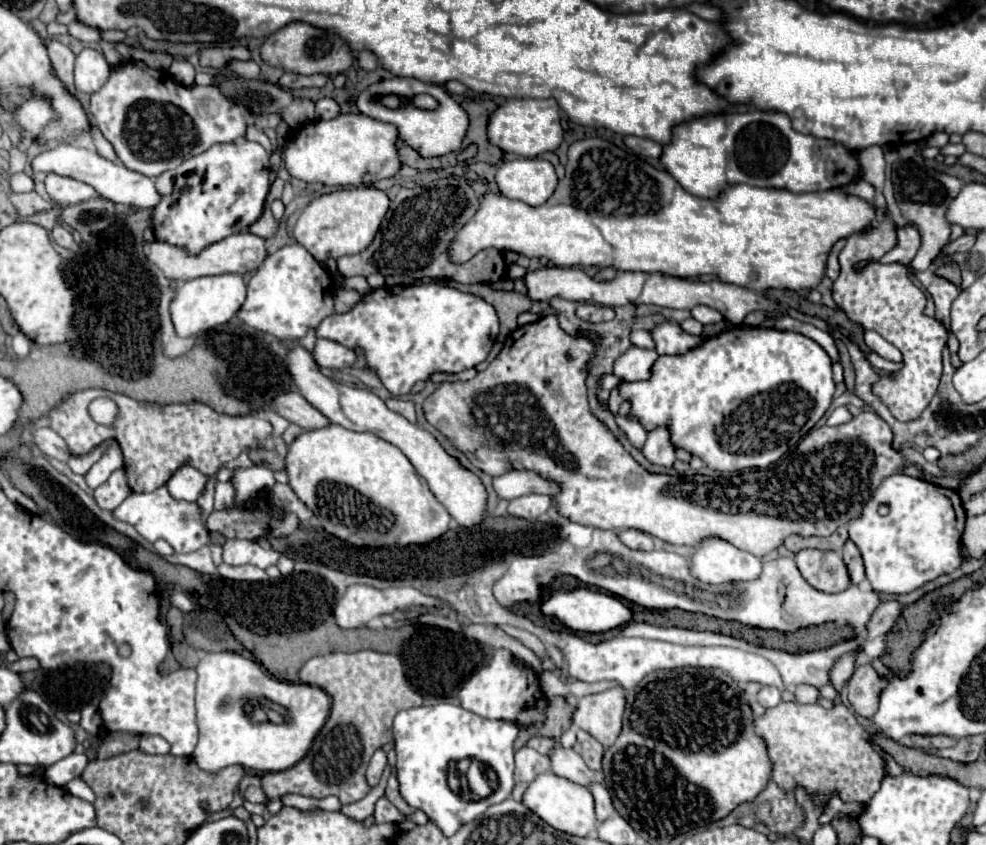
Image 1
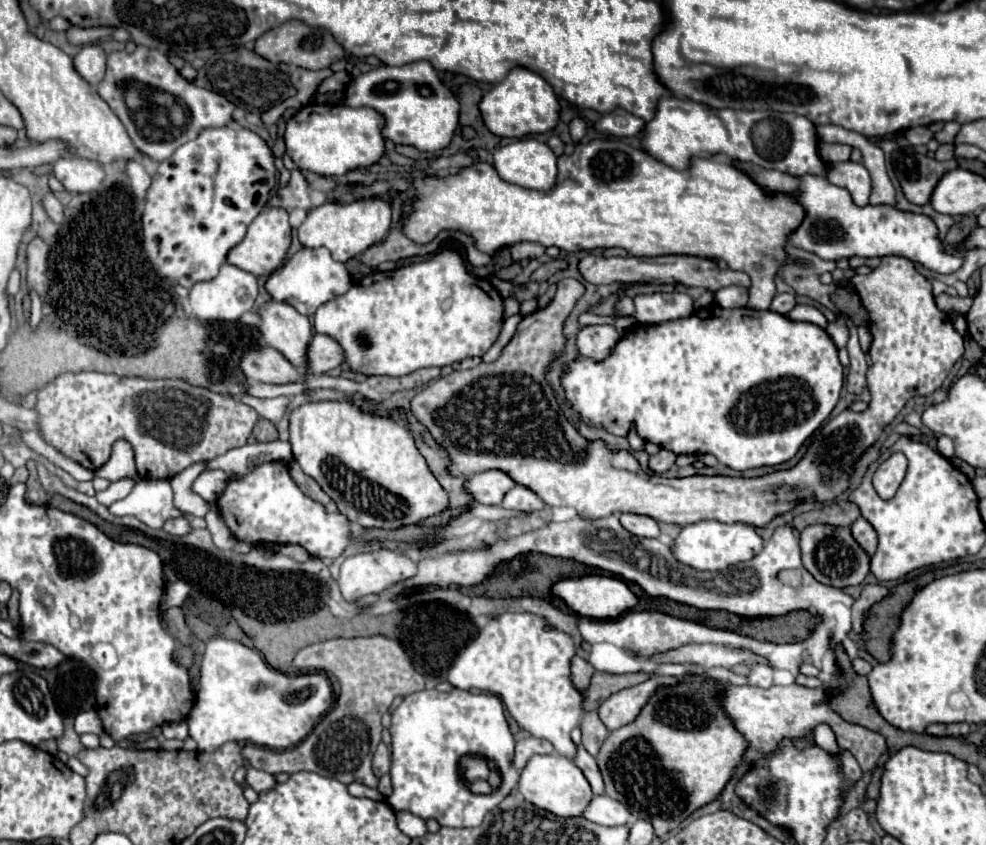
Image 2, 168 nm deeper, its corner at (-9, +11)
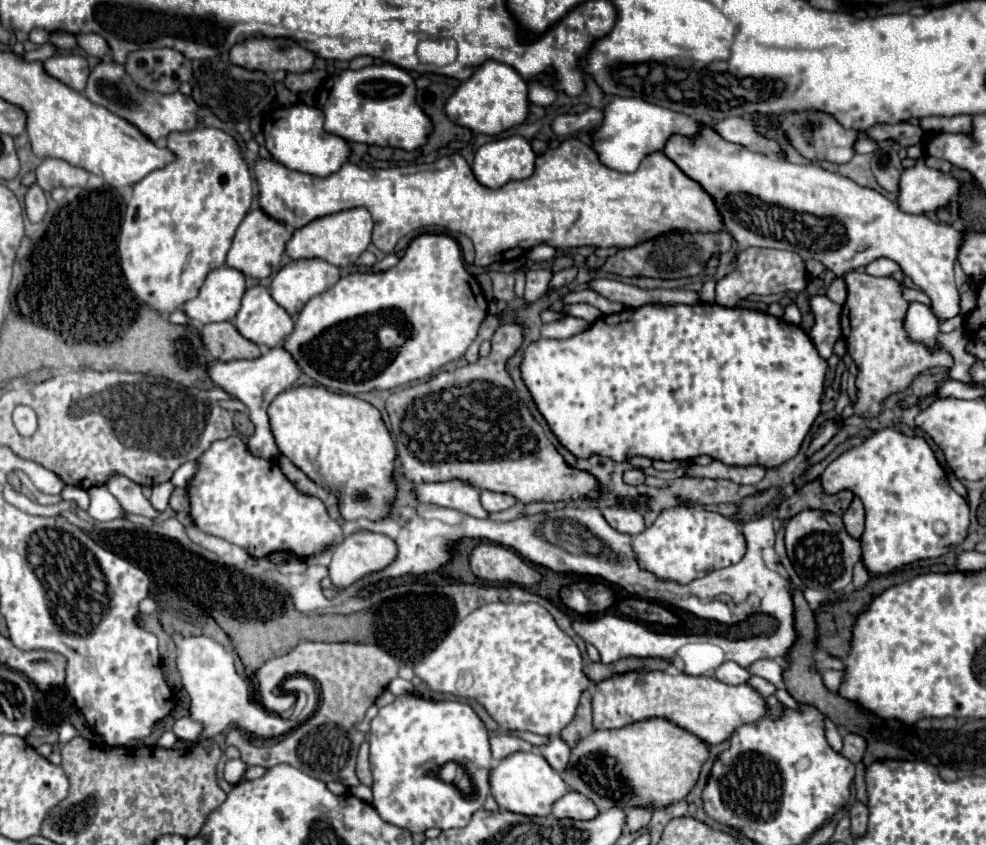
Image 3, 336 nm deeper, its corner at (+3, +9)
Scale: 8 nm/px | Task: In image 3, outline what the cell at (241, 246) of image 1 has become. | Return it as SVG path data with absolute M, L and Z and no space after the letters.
M254 209L240 223L240 227L234 235L232 247L228 251L228 257L226 257L226 265L242 271L244 275L256 277L256 279L270 277L272 271L276 271L278 265L280 265L280 257L284 253L284 245L286 245L288 239L290 239L290 233L288 233L284 223L266 215L262 209Z

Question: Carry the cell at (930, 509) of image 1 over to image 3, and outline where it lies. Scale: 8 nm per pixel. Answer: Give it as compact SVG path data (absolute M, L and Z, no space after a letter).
M880 429L866 443L844 453L828 465L820 479L826 495L836 495L836 491L852 491L866 509L866 531L860 537L862 561L870 573L882 575L898 569L902 565L934 559L948 553L952 547L960 545L968 537L970 509L964 497L960 497L948 483L944 469L938 465L930 445L922 437L906 437L896 429Z

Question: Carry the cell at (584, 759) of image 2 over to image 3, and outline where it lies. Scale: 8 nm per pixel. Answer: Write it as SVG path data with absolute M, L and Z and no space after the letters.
M550 737L550 743L540 747L544 759L556 769L556 771L564 771L564 767L568 767L568 755L570 755L570 747L560 739L560 737Z

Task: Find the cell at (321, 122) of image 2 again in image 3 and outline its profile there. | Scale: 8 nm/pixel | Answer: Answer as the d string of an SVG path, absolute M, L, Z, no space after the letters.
M292 105L266 115L262 131L266 137L266 149L278 163L292 171L316 177L328 177L336 173L350 159L352 153L346 139L324 131L324 113L308 105Z

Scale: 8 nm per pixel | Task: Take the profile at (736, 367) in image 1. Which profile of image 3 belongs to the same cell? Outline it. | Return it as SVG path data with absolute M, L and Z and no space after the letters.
M696 303L696 305L672 305L672 307L660 307L660 305L644 305L640 309L624 309L620 313L602 315L596 319L590 329L584 333L578 333L570 339L540 339L532 345L528 345L524 353L524 361L520 365L522 379L526 387L530 389L540 413L546 417L550 429L560 439L562 445L566 445L576 457L590 457L590 455L604 455L614 461L626 461L628 457L642 455L648 459L662 459L662 461L690 461L698 455L708 455L716 461L722 461L730 467L748 467L758 465L764 469L780 467L788 459L792 459L804 437L808 435L814 419L820 413L820 399L824 391L824 375L826 375L828 363L820 359L820 353L816 347L812 347L812 339L804 333L802 327L790 325L784 319L772 317L768 313L752 311L752 309L726 309L716 303Z

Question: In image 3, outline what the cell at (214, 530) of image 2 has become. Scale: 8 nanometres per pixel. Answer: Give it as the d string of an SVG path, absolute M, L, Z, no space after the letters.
M176 489L170 497L170 507L174 511L182 511L182 513L188 513L190 515L190 501L188 501L188 493L186 489Z

